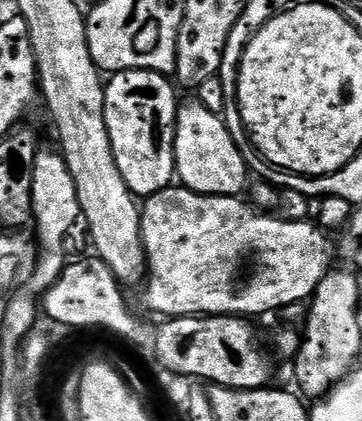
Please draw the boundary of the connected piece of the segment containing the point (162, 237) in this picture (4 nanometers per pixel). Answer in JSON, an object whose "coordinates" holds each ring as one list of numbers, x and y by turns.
{"coordinates":[[183,186,164,188,158,194,147,197,143,201,140,210,140,229,142,230,142,242,144,253,148,259,146,273,146,285,148,284,148,304,156,312,161,312,161,317,175,318,178,316,243,316,245,318,257,318,263,312,276,312,279,308,288,308,291,304,300,304,311,298,316,287,326,278,326,274,333,271,332,264,332,240,325,229,315,223,307,224,304,220,279,220,276,216,263,216,255,212,248,204,243,204,243,199,235,196,207,196,202,193,194,193]]}

